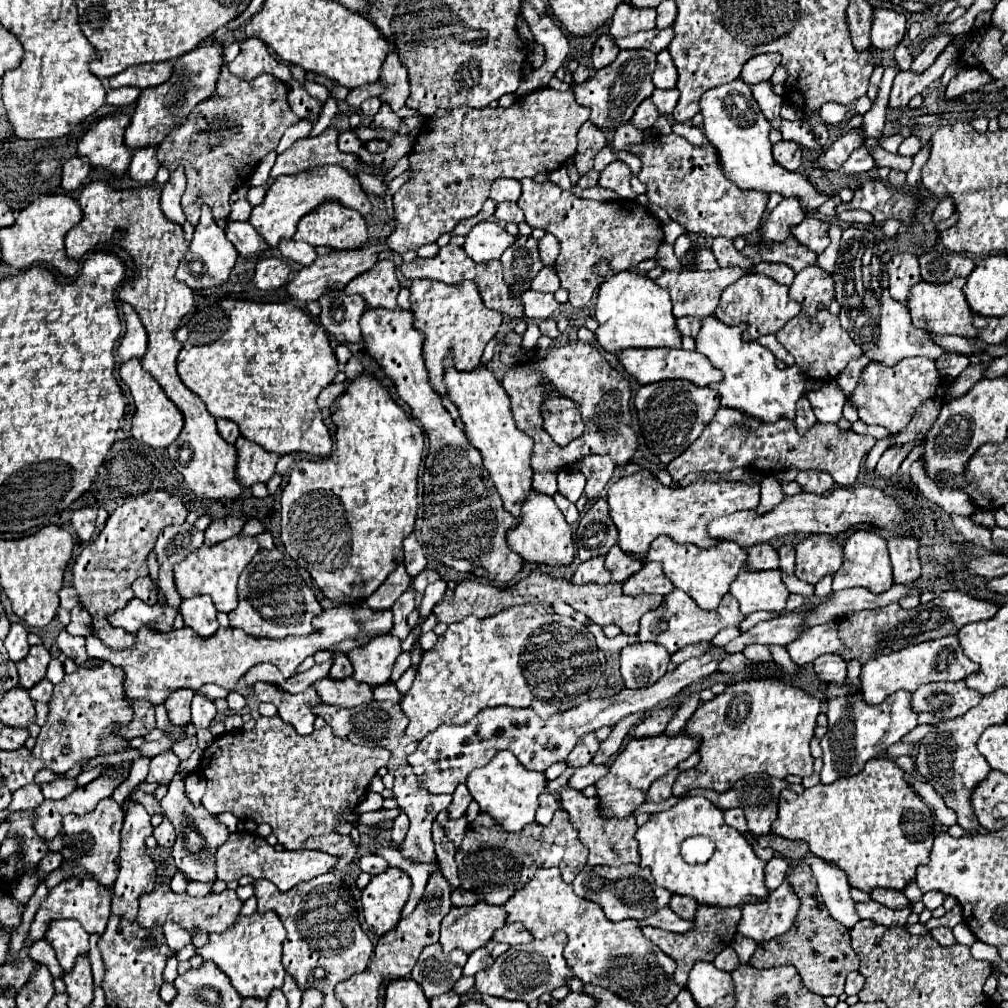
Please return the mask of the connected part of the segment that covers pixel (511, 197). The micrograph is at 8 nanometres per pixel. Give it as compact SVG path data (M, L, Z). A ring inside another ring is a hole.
M497 179L491 185L491 195L489 199L493 199L495 203L501 201L517 201L521 195L521 183L515 179Z

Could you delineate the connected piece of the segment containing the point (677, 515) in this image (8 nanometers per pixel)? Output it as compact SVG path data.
M639 469L629 477L621 477L607 489L609 515L619 531L619 547L633 555L645 557L651 541L659 535L669 535L679 543L693 543L699 547L711 547L719 543L705 533L707 523L723 513L735 513L741 509L755 509L759 505L759 485L743 485L731 481L695 481L687 487L663 487L649 469Z

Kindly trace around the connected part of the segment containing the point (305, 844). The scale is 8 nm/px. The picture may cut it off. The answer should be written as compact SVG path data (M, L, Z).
M259 717L253 731L225 733L205 749L201 771L207 779L207 793L201 803L209 813L229 811L237 819L253 819L255 823L271 825L273 835L285 849L325 851L341 857L347 865L355 859L355 847L351 837L341 837L335 827L345 823L345 813L355 811L371 779L377 775L377 769L385 767L389 757L389 751L383 747L353 745L347 739L335 737L329 725L315 729L311 735L299 735L279 717Z

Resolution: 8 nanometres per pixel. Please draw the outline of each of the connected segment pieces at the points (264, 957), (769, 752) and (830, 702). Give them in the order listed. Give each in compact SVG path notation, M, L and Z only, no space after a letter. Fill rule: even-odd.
M275 911L253 913L249 917L237 917L233 929L209 935L209 941L196 953L203 959L211 959L229 979L241 997L269 997L269 993L283 985L285 967L281 963L281 945L285 941L285 927L277 919Z
M761 677L727 685L721 695L699 705L685 725L687 733L701 735L703 739L699 747L701 761L697 767L679 773L673 795L693 787L727 791L737 779L759 771L779 779L785 775L809 777L813 773L809 741L819 713L821 701L817 697L783 679Z
M827 683L825 695L829 727L821 739L821 783L833 783L839 777L859 773L869 759L883 753L889 745L905 737L917 725L917 713L911 707L911 693L907 691L897 691L879 705L867 705L861 691L855 691L849 683Z

